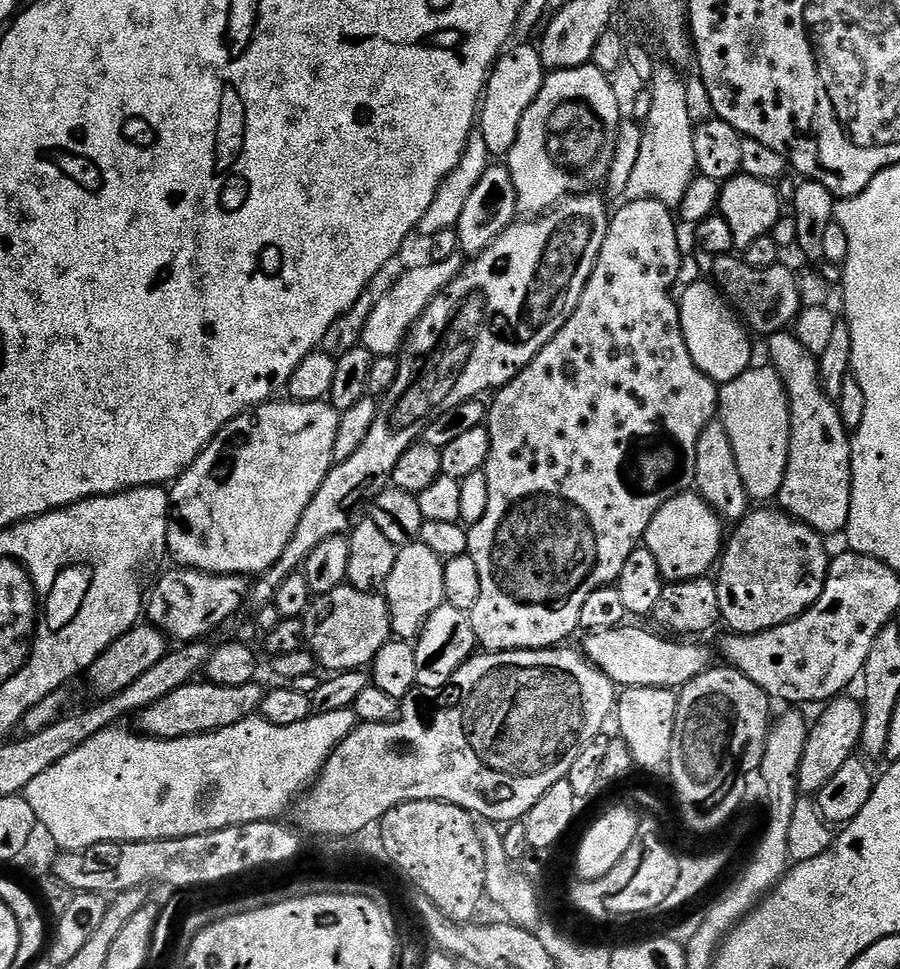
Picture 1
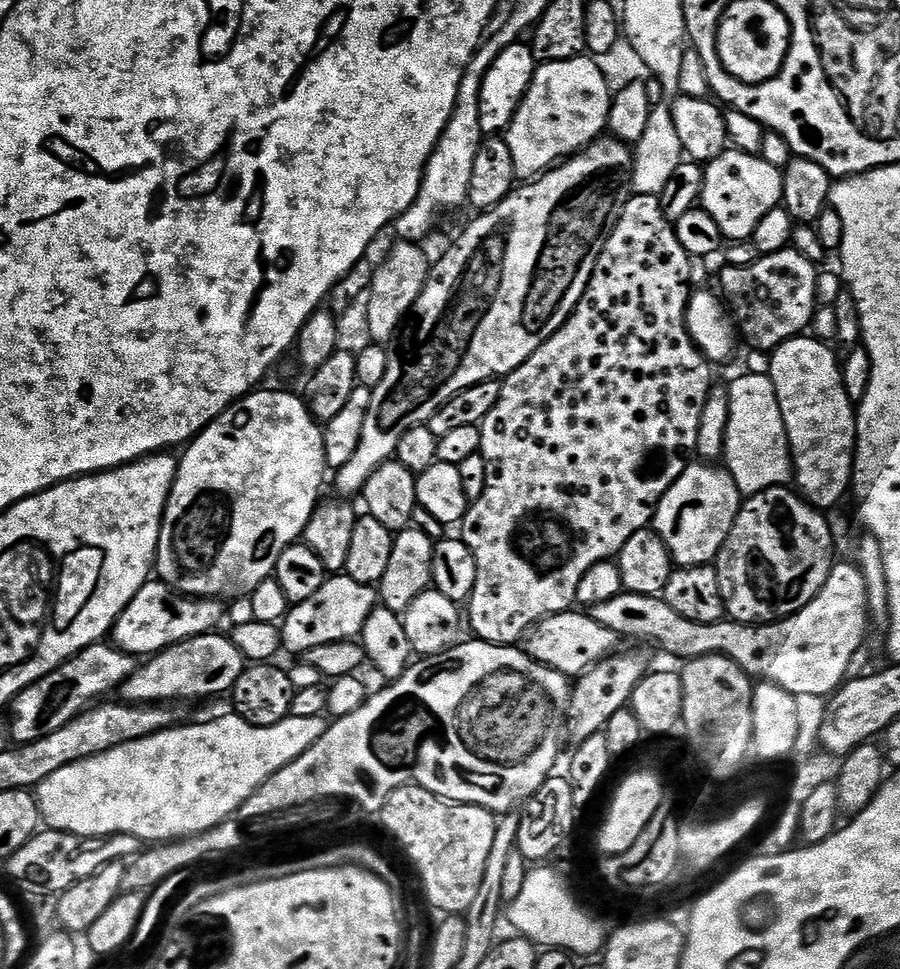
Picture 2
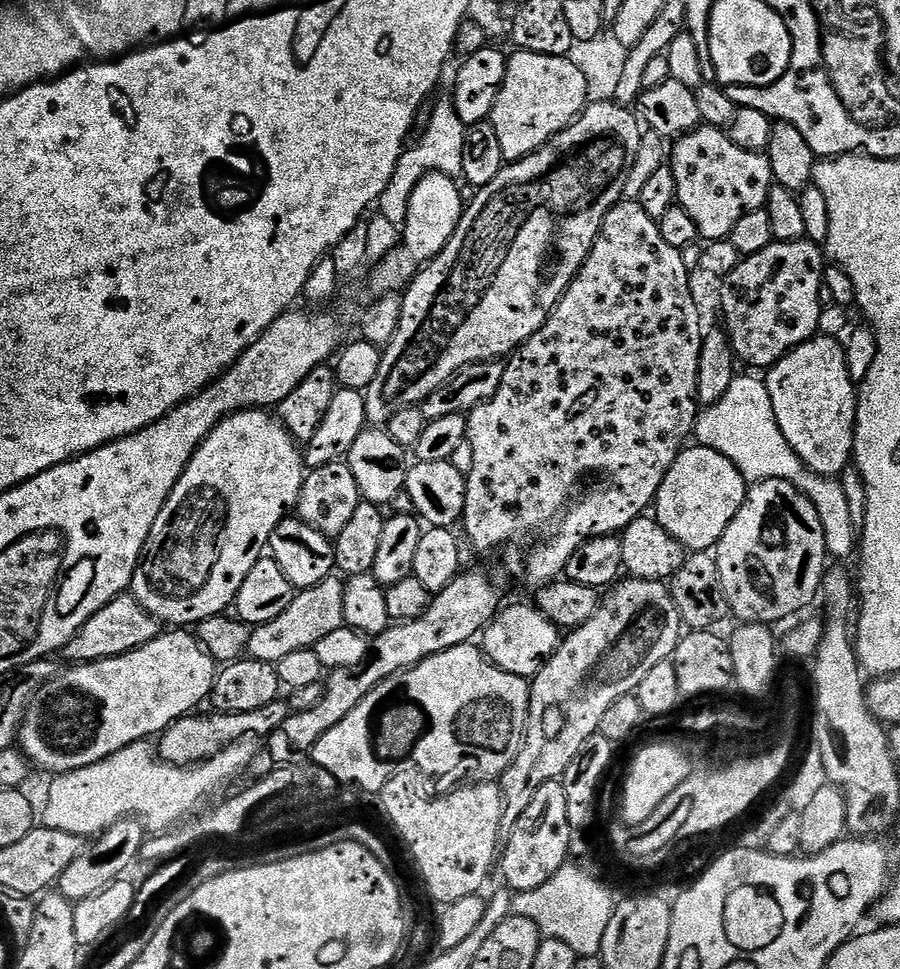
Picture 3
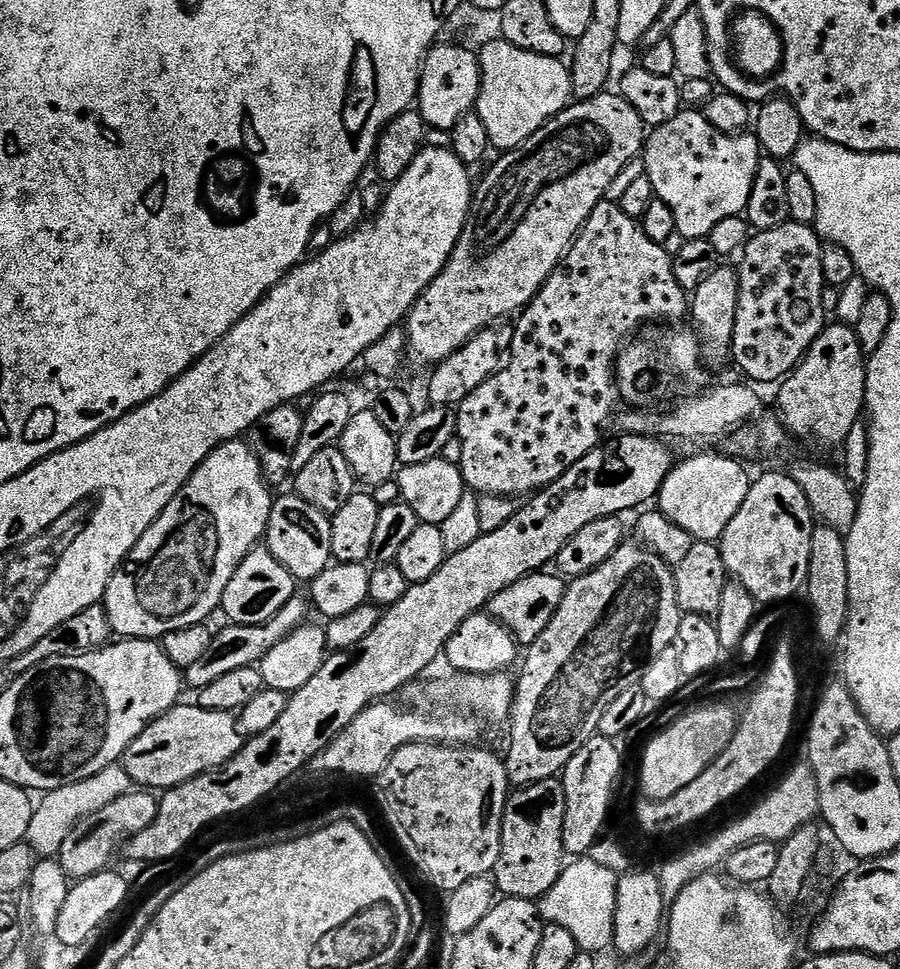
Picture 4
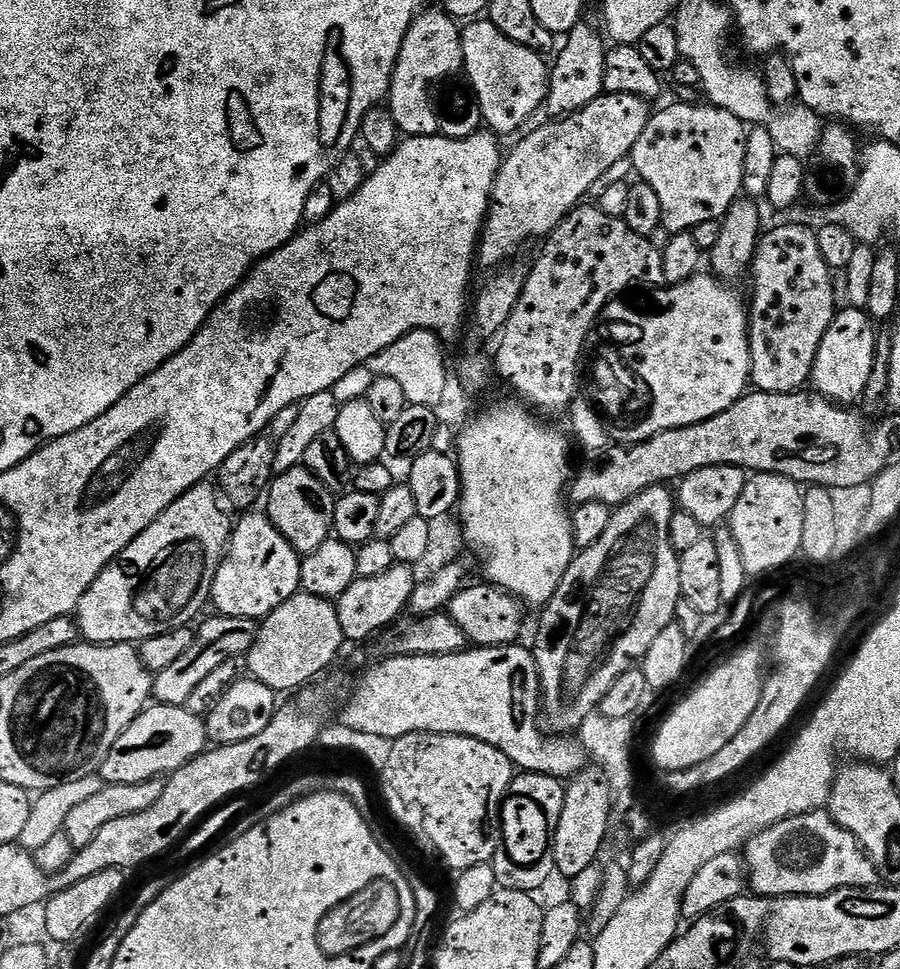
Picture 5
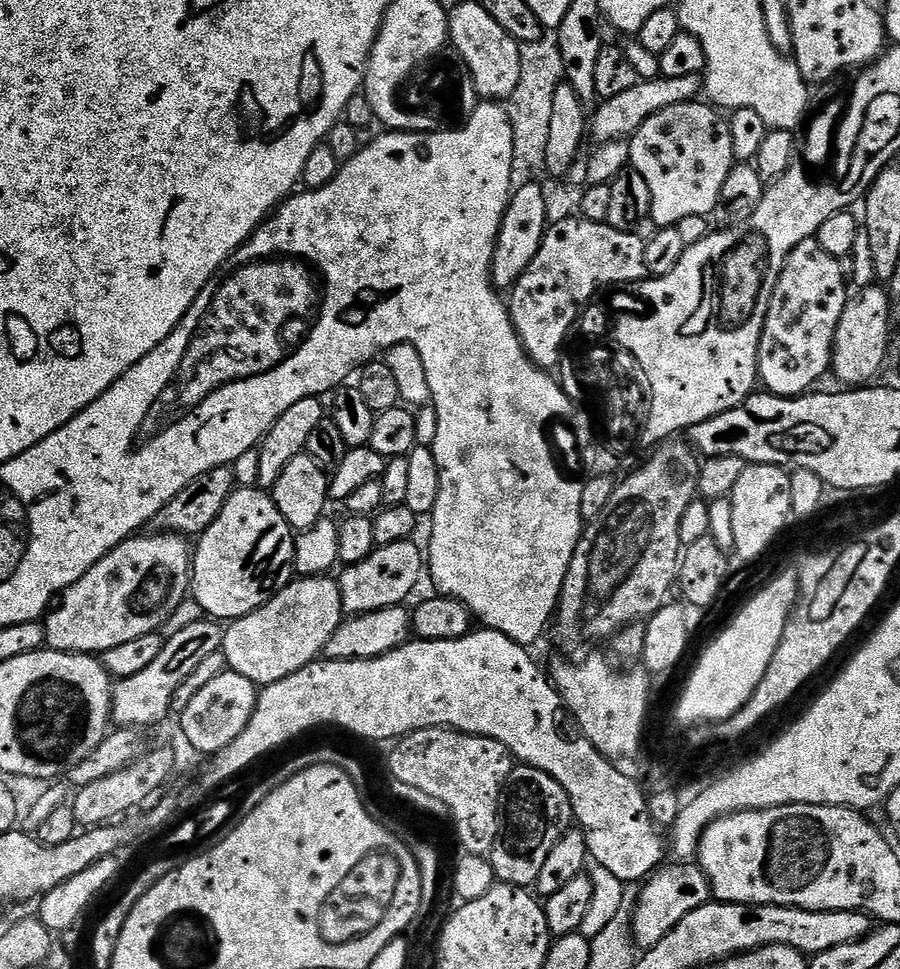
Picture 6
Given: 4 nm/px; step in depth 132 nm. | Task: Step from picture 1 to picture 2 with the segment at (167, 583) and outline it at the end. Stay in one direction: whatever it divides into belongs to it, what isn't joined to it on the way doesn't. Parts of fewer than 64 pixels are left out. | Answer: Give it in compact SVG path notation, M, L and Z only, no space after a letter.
M159 578L149 579L147 584L134 594L130 606L122 610L110 633L111 643L120 651L137 658L151 658L183 640L217 631L224 620L225 601L211 598L193 598L175 592Z

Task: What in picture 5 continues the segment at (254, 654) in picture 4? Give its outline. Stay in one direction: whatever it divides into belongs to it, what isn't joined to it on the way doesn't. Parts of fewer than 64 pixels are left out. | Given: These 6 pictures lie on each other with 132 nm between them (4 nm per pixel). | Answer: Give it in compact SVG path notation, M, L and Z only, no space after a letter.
M212 614L212 617L199 629L195 629L190 648L184 654L179 655L166 670L155 673L154 676L154 700L158 704L178 704L183 706L186 698L198 687L217 666L222 662L240 660L247 657L252 649L252 643L256 637L257 621L238 618L237 616L221 616Z

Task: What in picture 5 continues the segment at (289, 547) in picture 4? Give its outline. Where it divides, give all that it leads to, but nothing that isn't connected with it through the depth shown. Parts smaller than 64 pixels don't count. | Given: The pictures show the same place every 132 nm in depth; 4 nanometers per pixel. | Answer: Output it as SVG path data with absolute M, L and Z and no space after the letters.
M297 466L286 470L286 474L276 476L266 492L268 508L266 514L272 524L290 542L290 546L298 553L313 552L332 535L334 522L334 506L337 497L316 477L309 468Z

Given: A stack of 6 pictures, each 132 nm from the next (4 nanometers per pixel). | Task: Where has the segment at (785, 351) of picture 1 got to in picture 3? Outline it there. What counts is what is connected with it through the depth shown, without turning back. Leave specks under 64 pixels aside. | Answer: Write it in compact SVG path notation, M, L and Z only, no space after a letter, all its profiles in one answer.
M835 336L812 337L804 344L799 344L793 352L787 352L777 364L767 369L766 395L774 406L774 418L778 418L778 426L790 442L794 454L802 458L802 462L814 474L819 476L839 477L854 460L856 447L856 401L857 385L852 383L850 370L846 370L846 354L843 343Z

